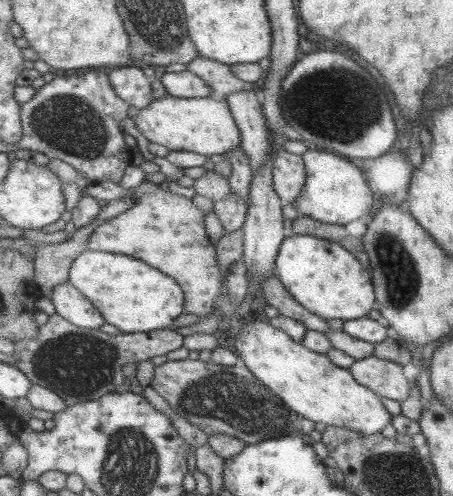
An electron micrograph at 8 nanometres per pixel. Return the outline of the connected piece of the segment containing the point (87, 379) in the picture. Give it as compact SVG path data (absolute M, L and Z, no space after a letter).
M59 314L50 315L49 322L44 324L36 336L36 339L20 340L14 343L14 360L18 368L27 374L27 377L40 386L53 390L59 394L65 403L77 405L116 392L118 386L124 386L125 376L123 368L125 364L141 363L155 356L163 356L184 346L185 336L175 332L174 328L157 329L149 332L134 332L127 334L120 332L117 335L106 334L99 329L79 328L70 320Z

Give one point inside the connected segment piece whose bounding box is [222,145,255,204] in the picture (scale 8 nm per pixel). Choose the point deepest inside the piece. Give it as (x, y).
(242, 174)

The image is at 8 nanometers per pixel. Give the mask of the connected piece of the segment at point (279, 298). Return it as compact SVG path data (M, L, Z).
M271 275L266 281L262 282L264 288L263 296L266 302L283 313L285 316L294 318L307 325L308 329L318 330L326 333L330 328L327 319L311 312L305 308L291 294L291 291L283 284L279 275Z

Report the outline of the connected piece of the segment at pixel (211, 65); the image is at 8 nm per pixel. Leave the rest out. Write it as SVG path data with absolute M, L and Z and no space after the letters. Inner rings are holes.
M201 54L187 64L186 68L204 78L213 88L217 98L224 98L227 94L239 92L239 90L258 91L259 88L259 84L241 80L233 72L232 65L204 57Z

